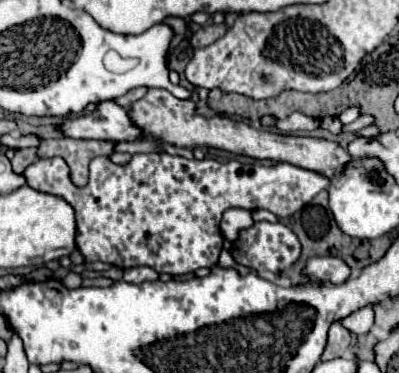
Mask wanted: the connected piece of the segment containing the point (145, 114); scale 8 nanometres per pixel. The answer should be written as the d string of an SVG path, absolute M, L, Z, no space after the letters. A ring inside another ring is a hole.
M149 88L145 98L137 100L129 108L131 120L143 128L143 132L151 140L161 140L169 142L175 146L213 146L221 148L233 154L243 154L251 156L257 160L275 160L275 162L287 162L311 172L317 172L325 178L331 178L347 168L351 162L351 156L347 150L343 150L337 142L321 140L321 138L309 138L309 136L281 136L273 132L263 132L255 130L245 122L235 122L231 118L223 116L213 116L211 120L205 122L205 126L191 126L191 120L195 118L195 104L191 100L179 100L167 90L159 88Z

